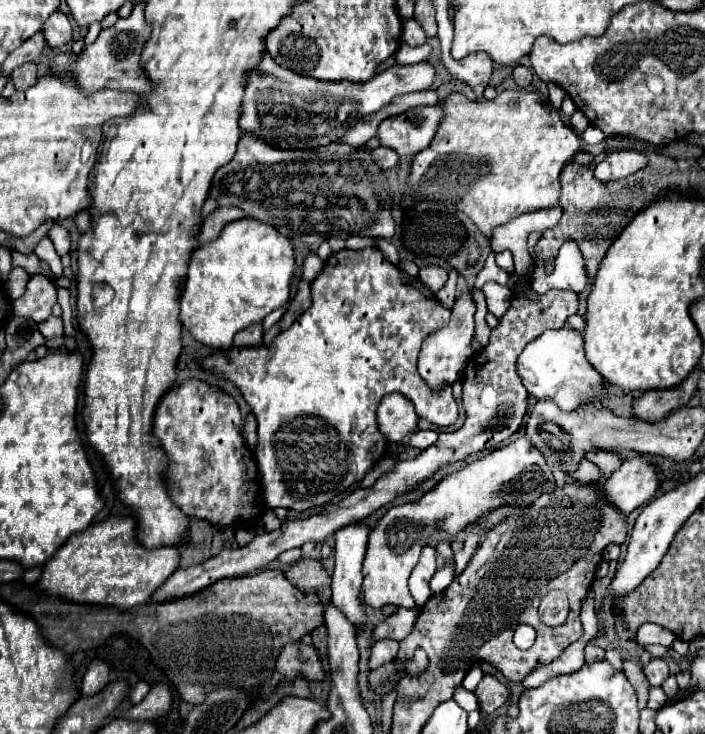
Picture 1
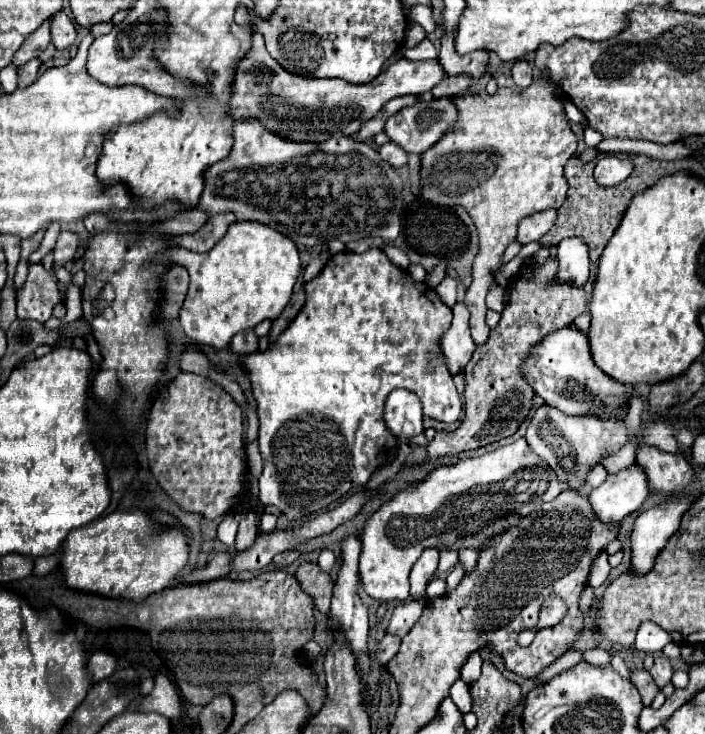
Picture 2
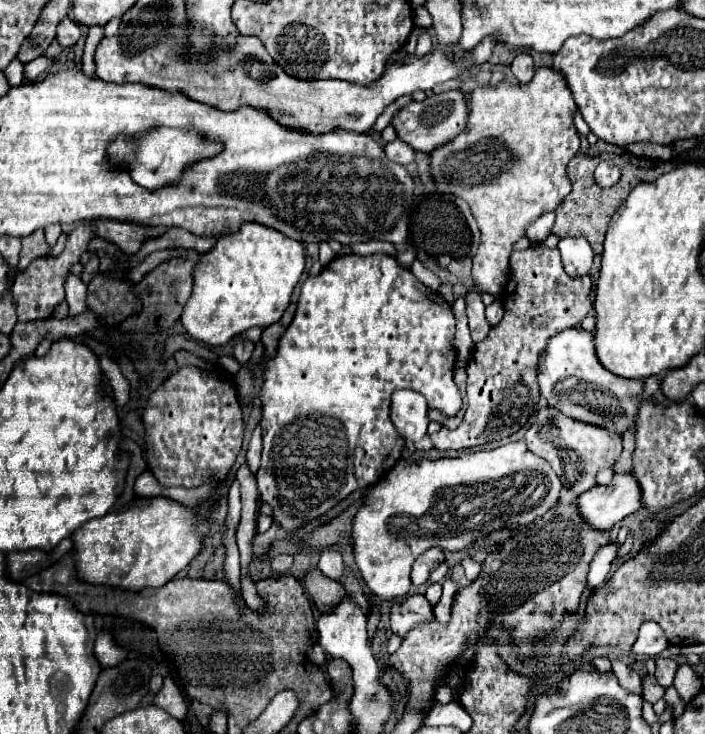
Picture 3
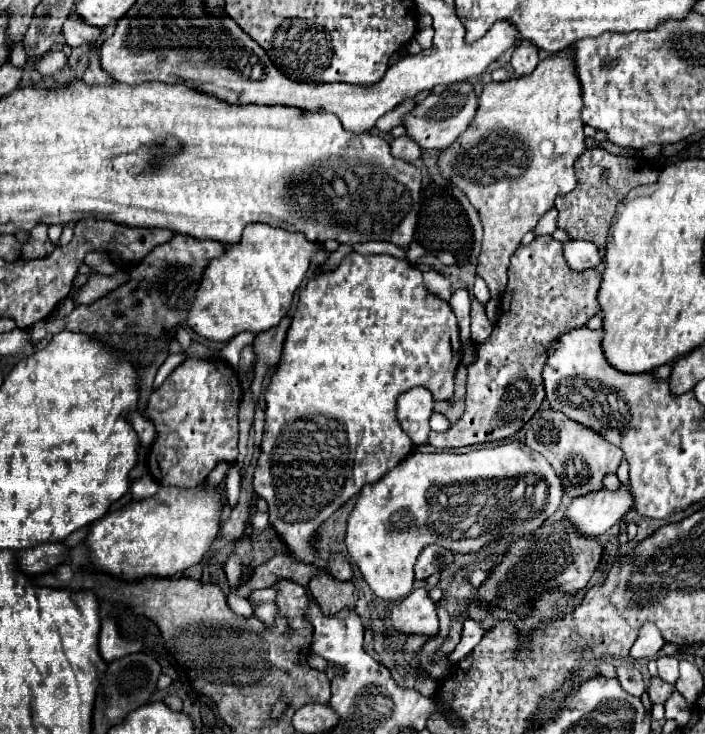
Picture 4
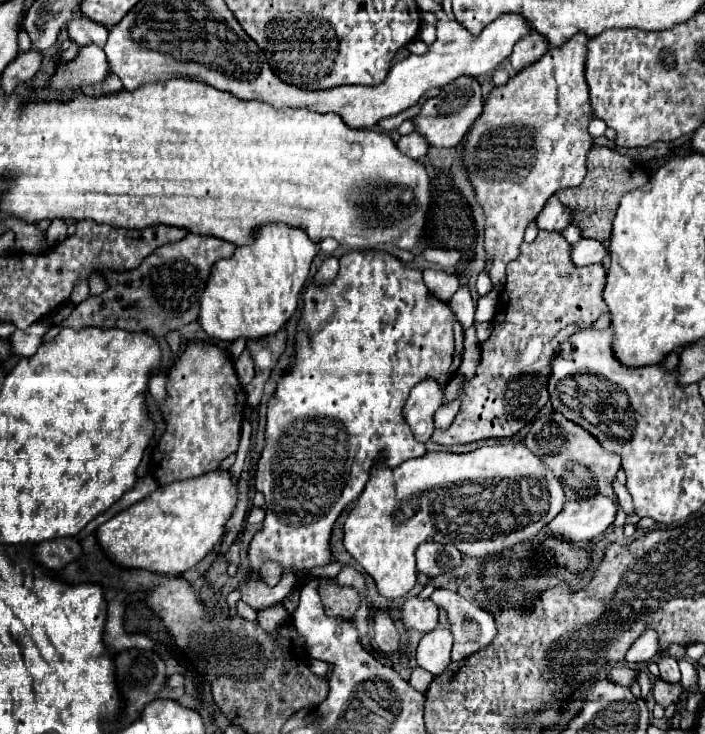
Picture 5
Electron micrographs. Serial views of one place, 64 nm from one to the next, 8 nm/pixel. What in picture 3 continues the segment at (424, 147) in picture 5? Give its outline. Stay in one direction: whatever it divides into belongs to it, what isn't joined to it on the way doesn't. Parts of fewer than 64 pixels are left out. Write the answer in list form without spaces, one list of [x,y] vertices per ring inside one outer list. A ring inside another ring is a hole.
[[[394,140],[394,142],[388,142],[384,146],[386,150],[386,156],[392,160],[392,162],[398,162],[398,164],[410,164],[414,162],[414,148],[410,148],[410,144],[402,144],[402,140]]]

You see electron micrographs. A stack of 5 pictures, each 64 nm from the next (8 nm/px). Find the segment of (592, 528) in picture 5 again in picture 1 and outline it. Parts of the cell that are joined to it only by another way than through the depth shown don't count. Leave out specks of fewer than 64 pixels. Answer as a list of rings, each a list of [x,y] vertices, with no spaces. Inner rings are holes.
[[[632,456],[626,458],[610,478],[604,480],[600,486],[600,496],[606,504],[628,516],[634,508],[646,504],[656,490],[658,472],[654,464],[644,456]]]

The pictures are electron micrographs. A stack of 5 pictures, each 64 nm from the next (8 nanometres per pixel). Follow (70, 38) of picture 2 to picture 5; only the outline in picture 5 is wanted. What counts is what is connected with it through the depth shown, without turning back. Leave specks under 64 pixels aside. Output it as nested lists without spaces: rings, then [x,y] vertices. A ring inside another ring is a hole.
[[[76,16],[68,24],[68,32],[70,32],[70,38],[76,40],[80,46],[96,44],[104,48],[108,40],[108,28],[102,28],[102,24],[94,24],[92,20],[86,20],[86,16]]]

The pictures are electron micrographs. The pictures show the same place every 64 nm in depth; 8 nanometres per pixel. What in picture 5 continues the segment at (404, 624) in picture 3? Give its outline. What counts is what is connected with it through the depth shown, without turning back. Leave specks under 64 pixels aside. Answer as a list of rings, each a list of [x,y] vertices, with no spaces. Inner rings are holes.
[[[408,598],[402,606],[402,618],[406,628],[414,628],[420,632],[432,632],[438,624],[438,608],[432,600]]]

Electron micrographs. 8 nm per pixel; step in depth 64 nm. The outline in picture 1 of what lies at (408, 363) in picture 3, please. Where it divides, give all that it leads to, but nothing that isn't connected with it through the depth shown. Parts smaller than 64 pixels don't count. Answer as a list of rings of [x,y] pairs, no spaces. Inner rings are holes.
[[[364,248],[364,250],[340,250],[336,254],[332,254],[320,276],[312,282],[312,306],[284,332],[280,332],[274,342],[270,346],[258,346],[258,348],[228,348],[216,356],[206,358],[202,364],[210,370],[222,372],[228,380],[232,380],[238,390],[242,392],[242,396],[246,398],[246,402],[250,404],[256,420],[258,420],[258,444],[256,444],[256,460],[260,466],[260,492],[262,492],[262,500],[266,506],[282,506],[286,510],[294,510],[294,512],[304,512],[310,508],[318,508],[322,504],[330,504],[334,498],[338,498],[344,488],[352,488],[354,484],[360,484],[362,478],[366,476],[366,472],[370,472],[370,468],[388,454],[388,440],[382,436],[380,428],[378,428],[378,418],[376,418],[376,410],[380,400],[386,394],[392,392],[400,392],[406,398],[410,398],[416,406],[418,416],[430,420],[432,424],[438,426],[450,426],[452,420],[458,420],[458,404],[456,398],[452,396],[452,386],[444,386],[444,388],[430,388],[426,384],[426,380],[422,380],[420,372],[418,372],[418,356],[420,356],[420,348],[422,342],[426,340],[426,336],[430,336],[432,332],[436,332],[438,328],[444,328],[450,322],[450,310],[444,308],[438,298],[434,296],[434,292],[430,288],[426,288],[418,278],[408,276],[402,268],[390,264],[384,254],[378,248]]]

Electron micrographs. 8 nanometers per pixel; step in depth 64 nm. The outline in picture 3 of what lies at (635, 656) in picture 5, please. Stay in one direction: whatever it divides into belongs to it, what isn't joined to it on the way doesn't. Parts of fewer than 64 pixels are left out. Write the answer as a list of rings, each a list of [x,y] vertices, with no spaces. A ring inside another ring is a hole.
[[[646,622],[640,626],[638,640],[636,640],[632,652],[644,654],[644,656],[658,656],[666,648],[668,648],[668,640],[666,640],[666,634],[662,632],[662,628],[658,628],[658,624],[654,624],[654,622]]]

